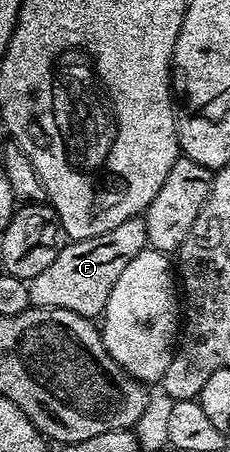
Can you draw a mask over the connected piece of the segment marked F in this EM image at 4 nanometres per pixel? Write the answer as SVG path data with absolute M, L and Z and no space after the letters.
M143 217L121 221L117 229L109 229L109 233L101 233L92 239L68 242L57 253L53 265L27 283L31 306L69 309L88 317L102 316L109 293L113 293L113 285L117 285L117 277L121 277L125 265L147 246L147 220Z

